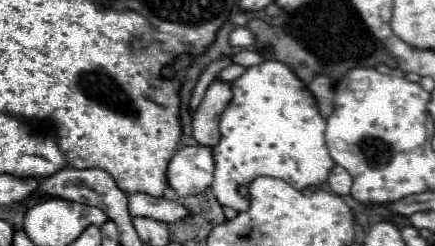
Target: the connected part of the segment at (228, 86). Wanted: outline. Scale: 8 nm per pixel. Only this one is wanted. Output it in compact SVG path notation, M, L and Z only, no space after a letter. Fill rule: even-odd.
M214 79L202 99L202 103L194 111L192 121L192 135L200 145L216 147L220 141L218 123L226 109L226 105L232 99L232 83Z

